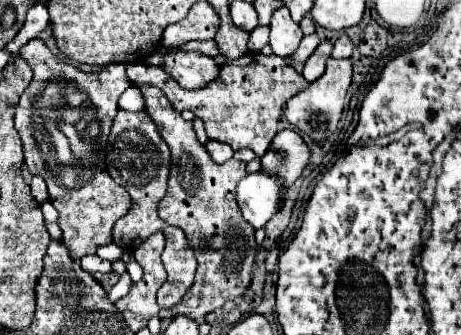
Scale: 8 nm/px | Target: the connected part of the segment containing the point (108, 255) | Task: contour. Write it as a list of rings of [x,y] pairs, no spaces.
[[[110,243],[110,245],[104,245],[104,247],[98,247],[98,255],[106,261],[120,261],[122,259],[122,249],[116,245],[116,243]]]

